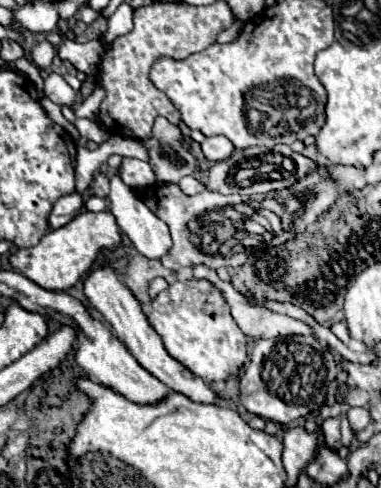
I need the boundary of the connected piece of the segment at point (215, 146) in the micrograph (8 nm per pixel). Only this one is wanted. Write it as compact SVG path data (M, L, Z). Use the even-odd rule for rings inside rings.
M217 135L217 137L207 137L205 143L201 143L201 149L203 149L205 159L207 159L207 161L213 161L213 163L227 159L227 157L235 151L235 147L229 143L229 139L225 139L225 137L221 137L221 135Z

